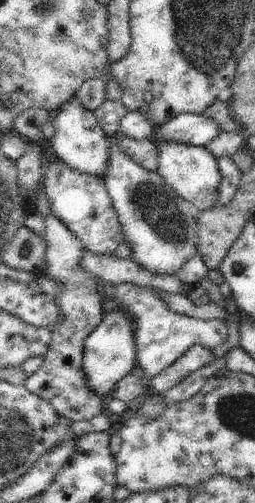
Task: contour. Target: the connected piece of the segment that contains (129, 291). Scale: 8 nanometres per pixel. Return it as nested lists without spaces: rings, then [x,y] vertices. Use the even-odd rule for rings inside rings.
[[[131,283],[118,284],[114,288],[114,299],[118,301],[118,308],[124,310],[124,314],[130,316],[134,322],[136,367],[145,381],[151,380],[156,374],[160,374],[162,370],[174,364],[192,346],[200,344],[211,350],[226,342],[229,337],[226,321],[221,319],[199,320],[186,316],[186,314],[172,312],[166,308],[164,300],[152,290],[154,288],[135,286]]]

